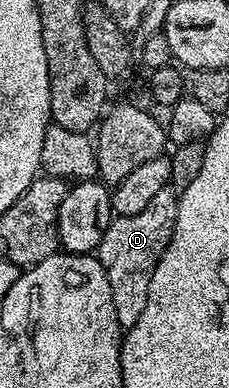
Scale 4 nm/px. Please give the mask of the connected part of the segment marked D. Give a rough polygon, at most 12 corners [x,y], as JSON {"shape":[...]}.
{"shape":[[179,193],[111,220],[96,255],[118,326],[144,314],[174,233]]}

